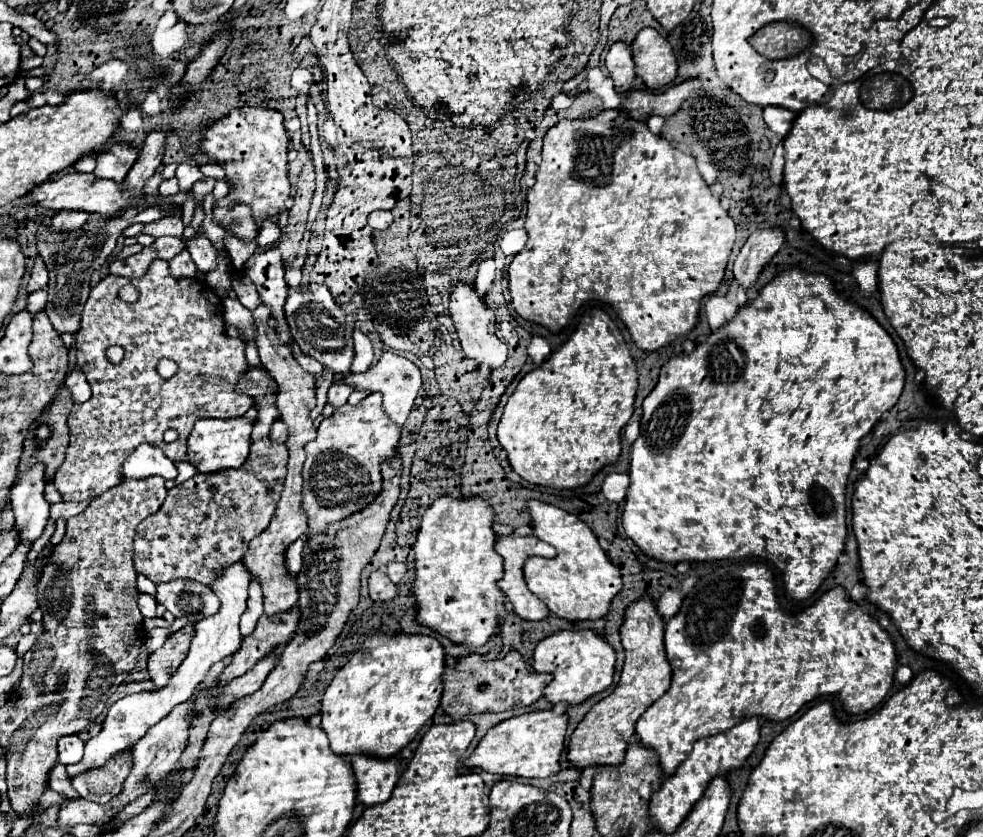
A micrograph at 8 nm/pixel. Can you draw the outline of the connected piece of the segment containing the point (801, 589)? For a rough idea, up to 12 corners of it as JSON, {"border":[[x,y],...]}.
{"border":[[779,273],[663,365],[623,529],[809,599],[905,371]]}

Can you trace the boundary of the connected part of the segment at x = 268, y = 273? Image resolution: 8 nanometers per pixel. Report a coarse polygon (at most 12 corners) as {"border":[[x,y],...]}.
{"border":[[269,247],[247,261],[263,305],[279,321],[279,339],[289,345],[283,303],[289,287],[279,249]]}

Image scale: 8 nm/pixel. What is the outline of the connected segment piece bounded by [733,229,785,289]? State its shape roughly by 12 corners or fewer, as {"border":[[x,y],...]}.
{"border":[[781,229],[755,231],[733,265],[737,285],[749,289],[781,249]]}

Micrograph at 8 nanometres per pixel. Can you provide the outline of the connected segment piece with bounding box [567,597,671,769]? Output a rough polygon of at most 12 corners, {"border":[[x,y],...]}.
{"border":[[625,611],[615,691],[571,735],[573,767],[621,765],[637,719],[671,685],[665,621]]}

